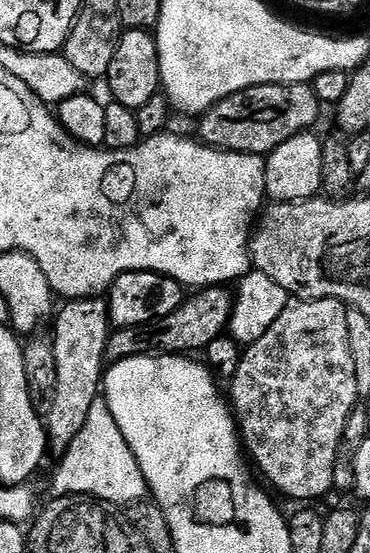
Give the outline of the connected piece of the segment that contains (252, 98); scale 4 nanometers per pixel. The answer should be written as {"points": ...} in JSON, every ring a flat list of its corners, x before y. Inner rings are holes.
{"points":[[311,83,307,84,255,84,241,92,219,100,210,110,199,117,202,144,220,148,224,152,245,152,267,157,276,147,282,146,295,135,315,129,322,105,314,94]]}

